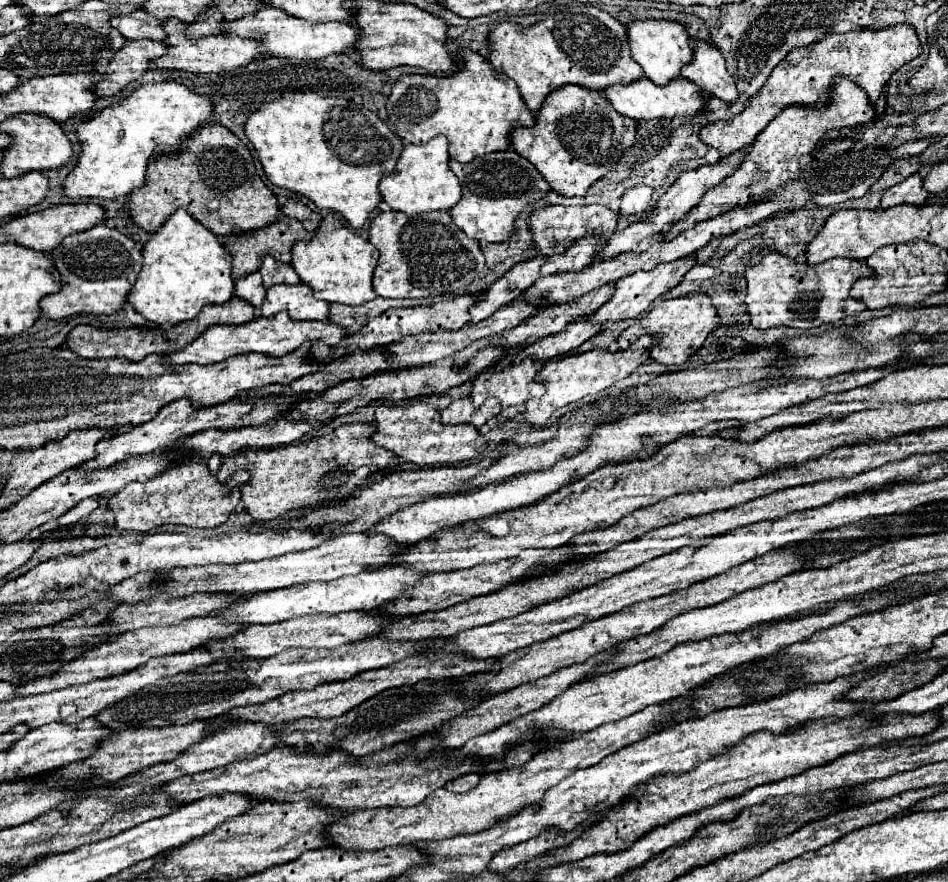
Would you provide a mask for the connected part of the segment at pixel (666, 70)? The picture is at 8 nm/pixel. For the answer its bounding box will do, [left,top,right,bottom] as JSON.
[626,20,692,84]

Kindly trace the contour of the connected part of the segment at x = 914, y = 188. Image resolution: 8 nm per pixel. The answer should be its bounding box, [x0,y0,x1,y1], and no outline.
[882,174,928,208]

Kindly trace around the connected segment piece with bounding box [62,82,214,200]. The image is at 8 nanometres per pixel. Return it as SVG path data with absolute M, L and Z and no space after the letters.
M160 82L144 84L128 98L92 114L76 128L82 146L74 170L66 176L64 194L72 200L80 198L120 198L144 184L148 160L170 146L178 146L190 138L190 132L204 122L212 122L212 102L194 94L184 84Z

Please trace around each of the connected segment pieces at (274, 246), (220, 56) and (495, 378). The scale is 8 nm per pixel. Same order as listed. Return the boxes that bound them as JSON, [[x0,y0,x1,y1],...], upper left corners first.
[[220,218,312,278],[154,18,262,72],[484,358,538,406]]

